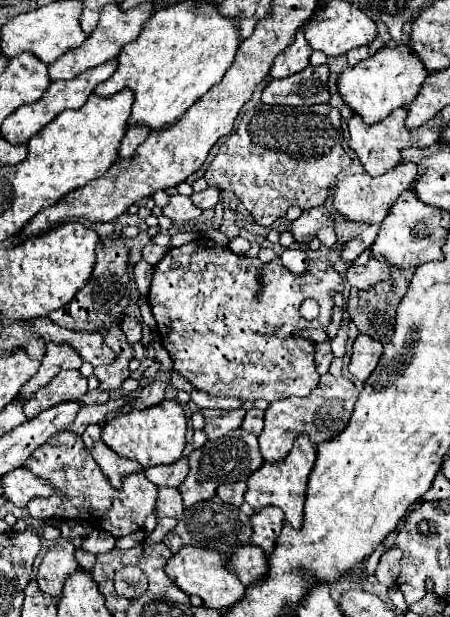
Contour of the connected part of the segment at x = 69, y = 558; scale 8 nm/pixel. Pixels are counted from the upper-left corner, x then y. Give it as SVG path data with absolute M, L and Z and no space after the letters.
M71 541L55 543L45 559L39 565L37 571L37 583L45 593L51 593L53 597L61 595L65 579L79 569L75 561L75 545Z

